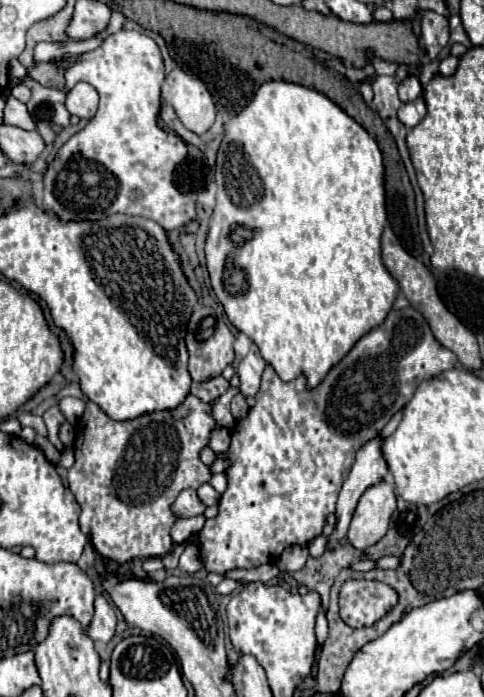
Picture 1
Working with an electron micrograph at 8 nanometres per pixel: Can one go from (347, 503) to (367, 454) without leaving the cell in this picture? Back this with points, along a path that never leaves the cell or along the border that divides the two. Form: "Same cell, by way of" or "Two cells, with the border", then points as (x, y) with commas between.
Same cell, by way of (353, 500)

